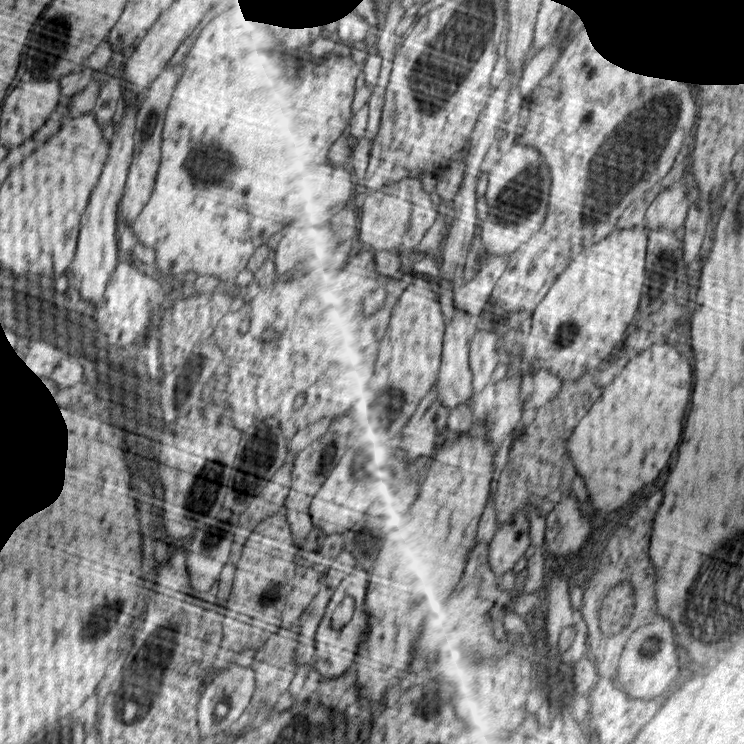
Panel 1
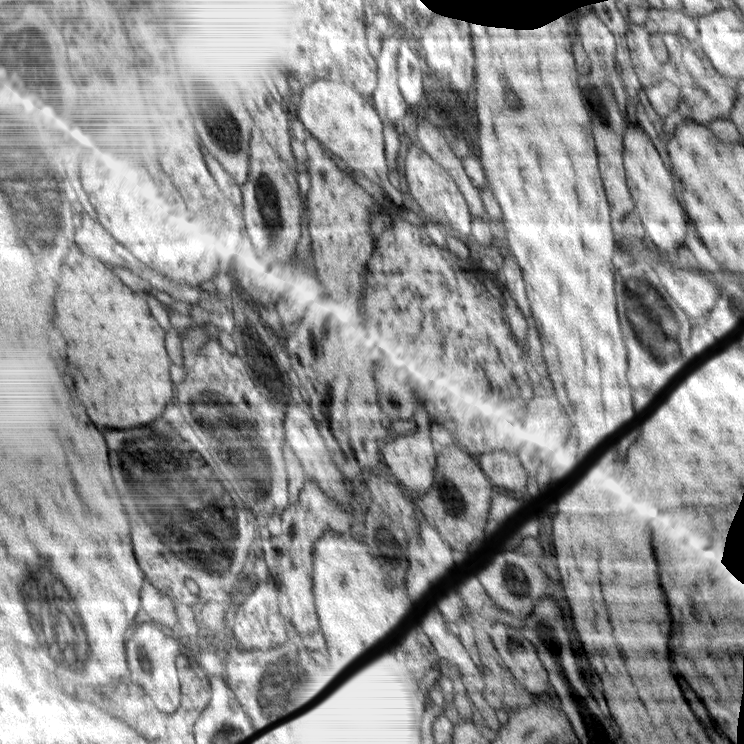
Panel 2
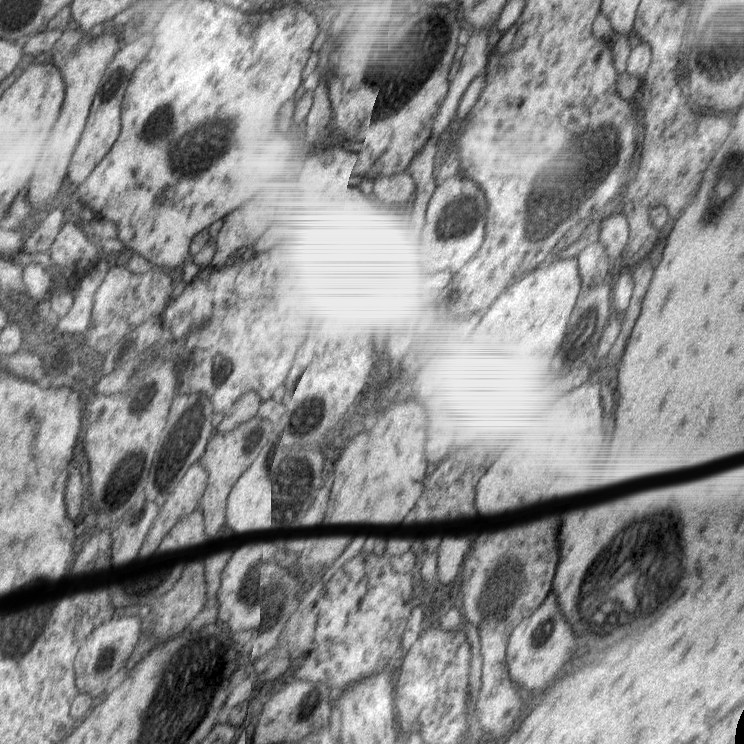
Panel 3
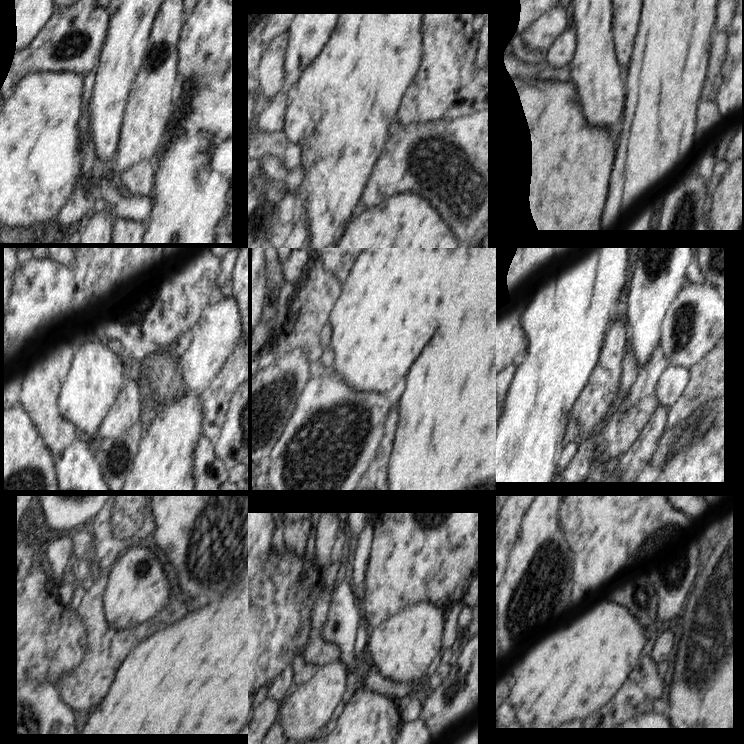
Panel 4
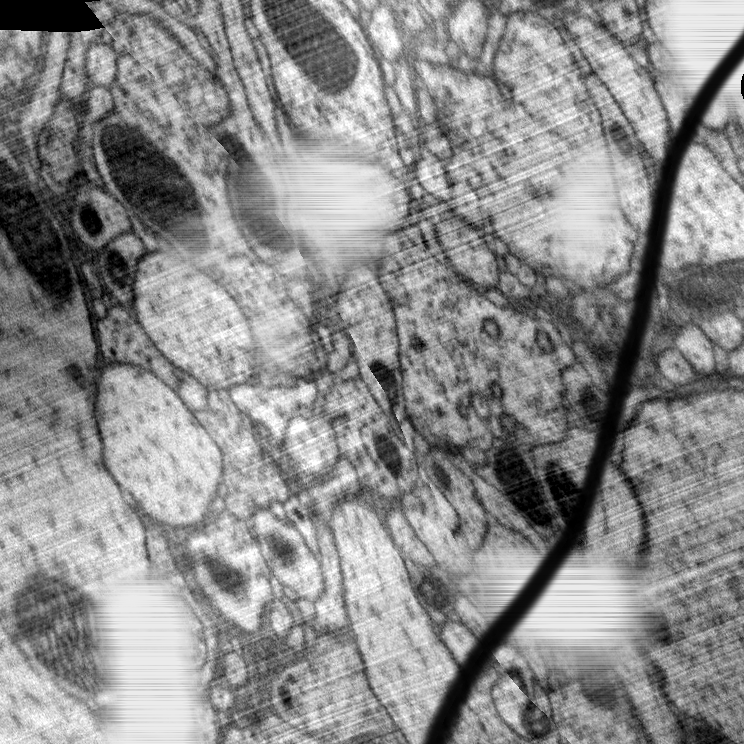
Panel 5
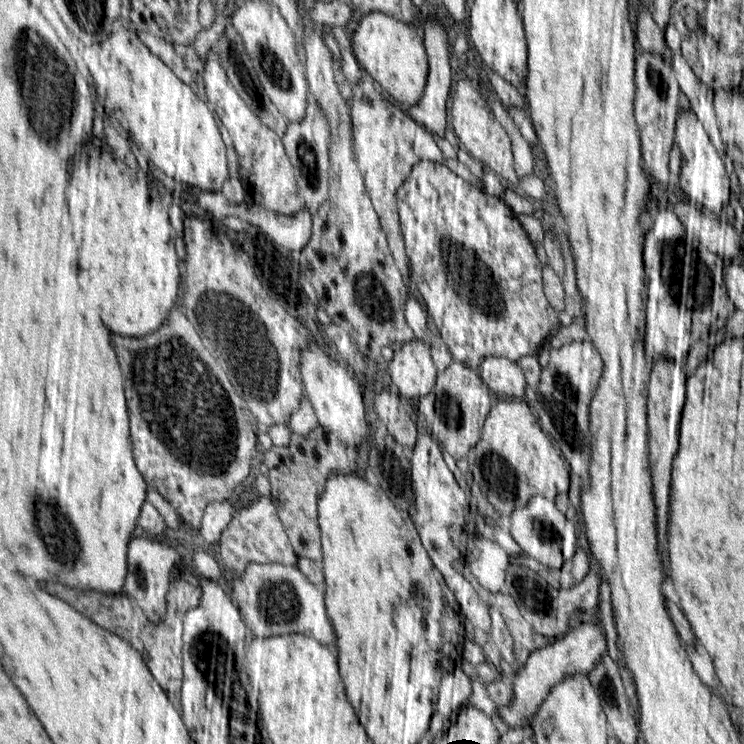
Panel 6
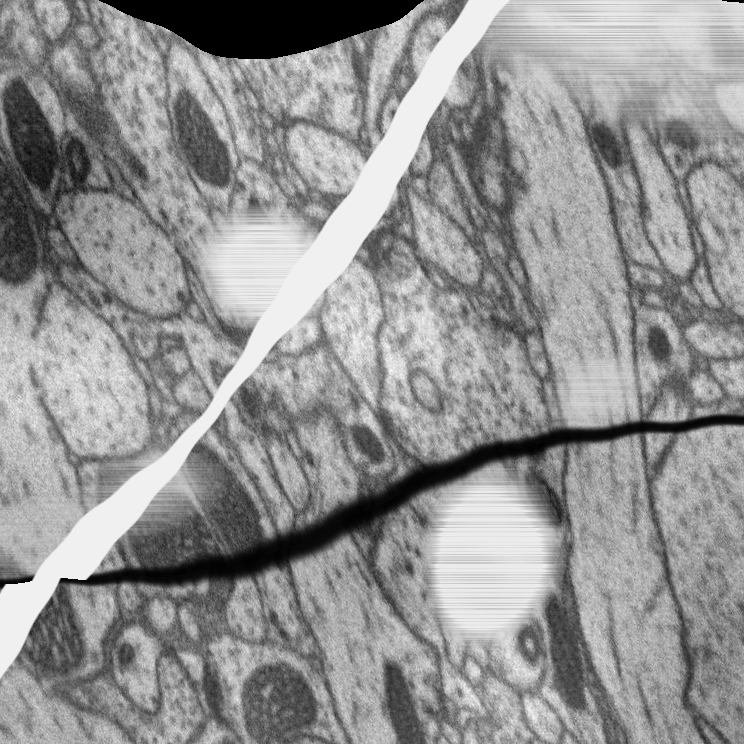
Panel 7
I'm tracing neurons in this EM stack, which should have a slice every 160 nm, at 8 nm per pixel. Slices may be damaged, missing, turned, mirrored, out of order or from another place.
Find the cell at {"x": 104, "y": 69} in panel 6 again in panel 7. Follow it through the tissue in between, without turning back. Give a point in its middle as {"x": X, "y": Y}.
{"x": 118, "y": 242}

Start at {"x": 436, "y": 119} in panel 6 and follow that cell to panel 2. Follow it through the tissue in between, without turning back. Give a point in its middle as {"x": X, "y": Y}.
{"x": 388, "y": 100}

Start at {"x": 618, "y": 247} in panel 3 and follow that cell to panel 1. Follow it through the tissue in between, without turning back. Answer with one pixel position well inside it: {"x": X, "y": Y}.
{"x": 692, "y": 241}

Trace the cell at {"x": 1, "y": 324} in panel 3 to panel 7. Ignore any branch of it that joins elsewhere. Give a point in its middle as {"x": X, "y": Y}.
{"x": 735, "y": 376}

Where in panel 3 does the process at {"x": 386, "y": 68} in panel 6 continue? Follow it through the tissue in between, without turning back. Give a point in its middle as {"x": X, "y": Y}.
{"x": 334, "y": 190}

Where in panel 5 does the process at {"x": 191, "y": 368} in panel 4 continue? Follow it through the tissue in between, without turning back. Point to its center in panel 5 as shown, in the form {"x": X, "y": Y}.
{"x": 314, "y": 445}

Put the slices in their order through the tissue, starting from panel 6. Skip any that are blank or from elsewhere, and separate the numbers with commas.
6, 2, 7, 4, 5, 1, 3

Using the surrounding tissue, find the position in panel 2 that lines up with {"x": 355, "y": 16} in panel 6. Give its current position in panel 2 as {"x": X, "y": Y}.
{"x": 298, "y": 75}

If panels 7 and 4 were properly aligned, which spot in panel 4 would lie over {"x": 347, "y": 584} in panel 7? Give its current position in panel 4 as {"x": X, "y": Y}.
{"x": 372, "y": 36}

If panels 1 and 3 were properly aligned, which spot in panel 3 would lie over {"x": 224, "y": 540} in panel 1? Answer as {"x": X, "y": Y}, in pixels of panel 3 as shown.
{"x": 148, "y": 528}

